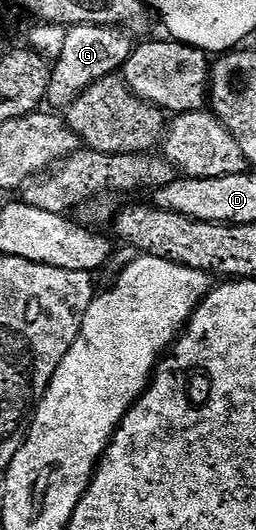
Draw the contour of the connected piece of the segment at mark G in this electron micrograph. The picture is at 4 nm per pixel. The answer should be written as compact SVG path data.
M76 25L68 30L60 57L54 60L51 70L47 104L51 108L69 108L83 91L102 78L119 72L131 55L134 39L121 26Z

